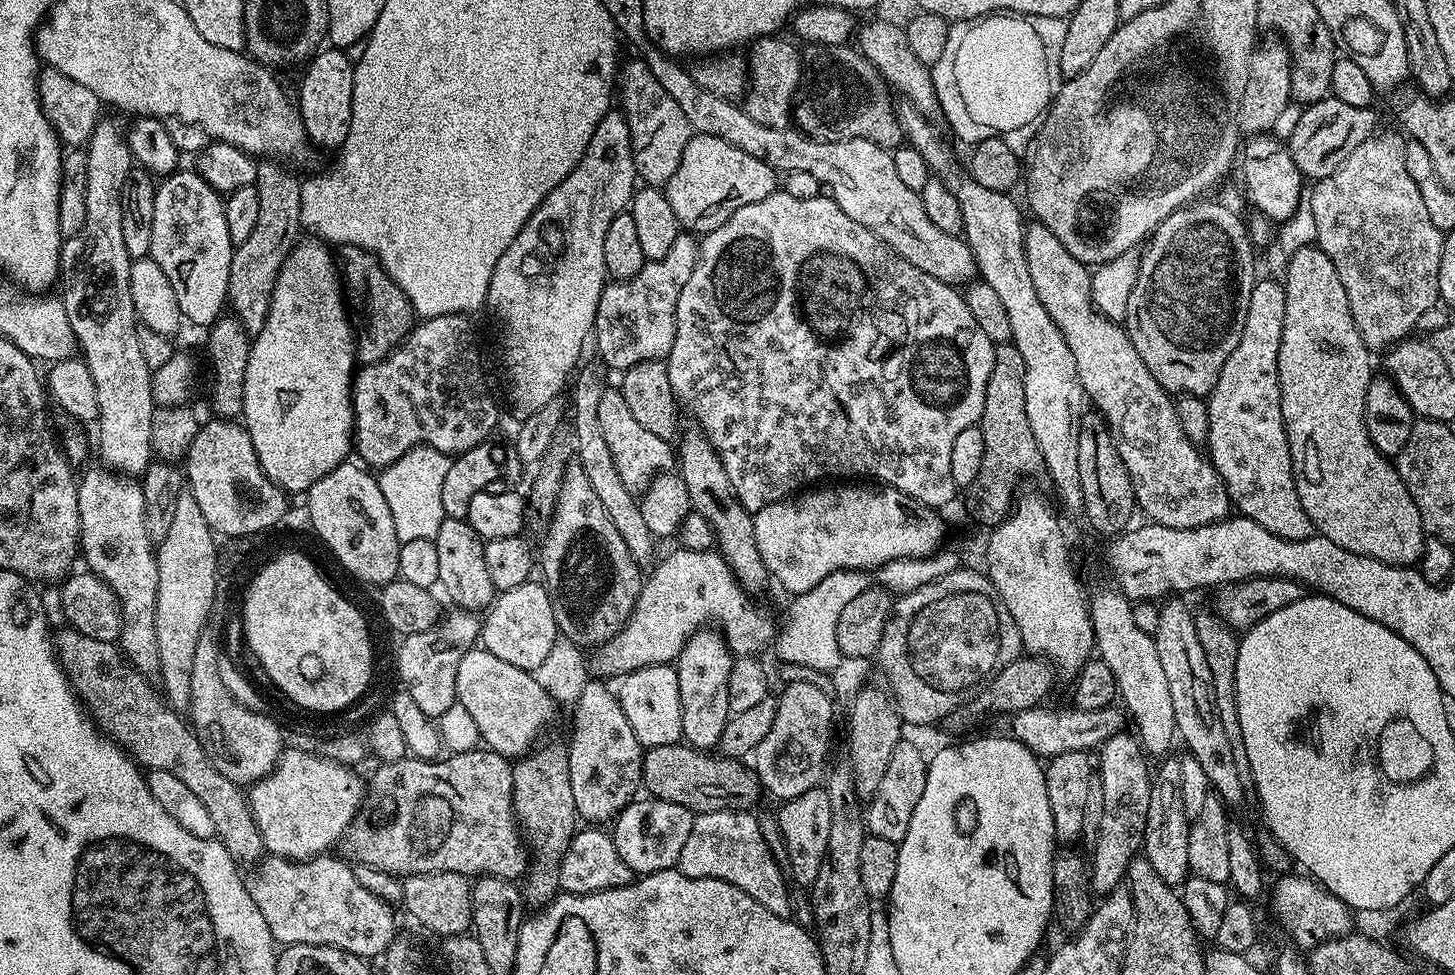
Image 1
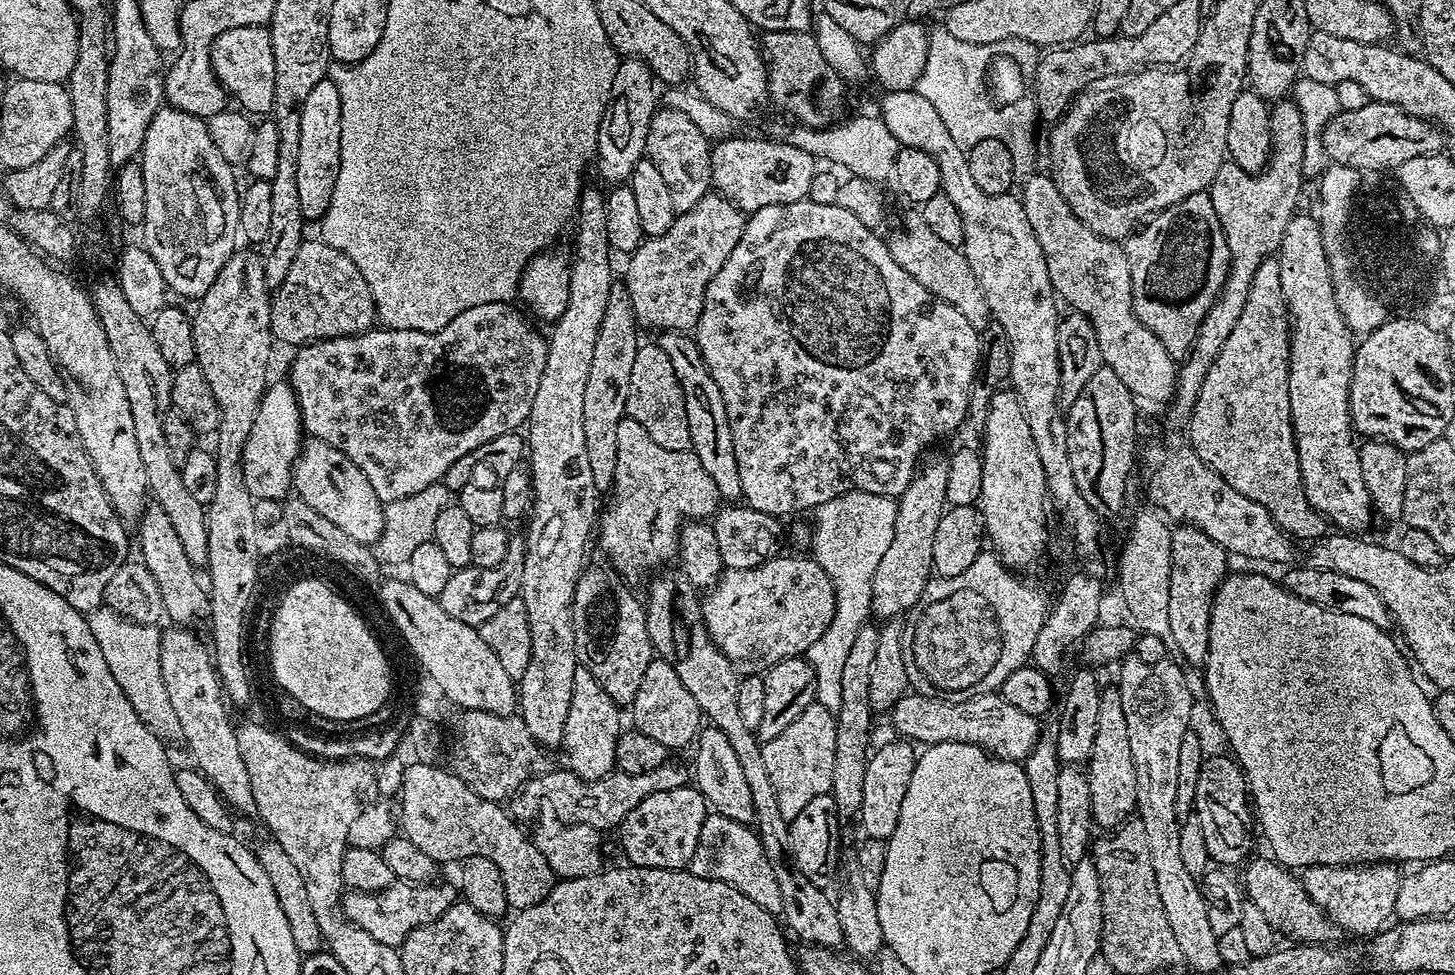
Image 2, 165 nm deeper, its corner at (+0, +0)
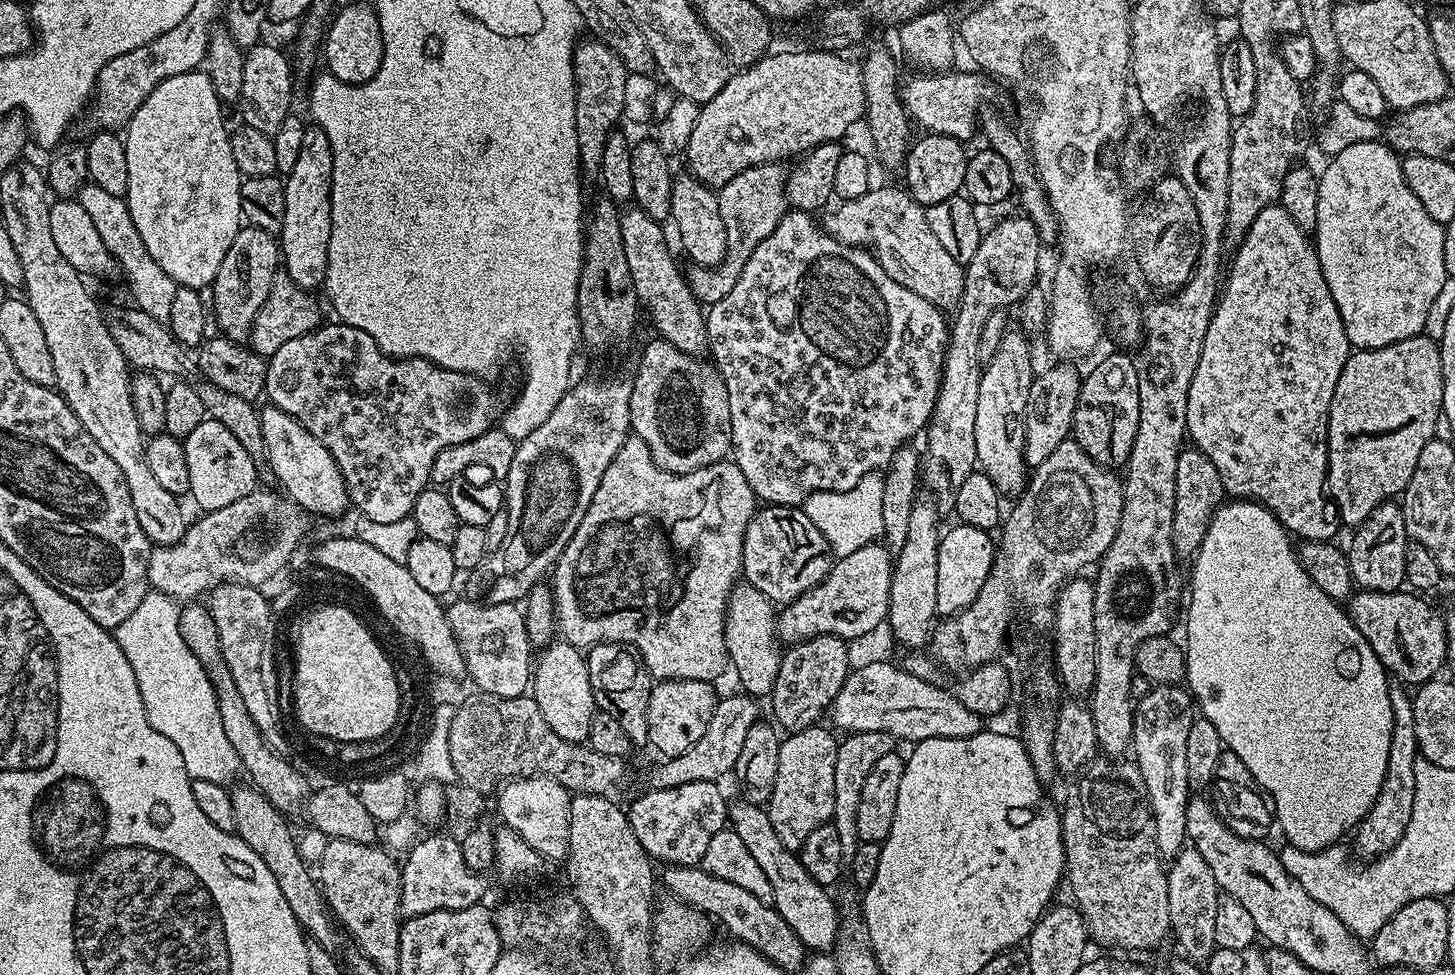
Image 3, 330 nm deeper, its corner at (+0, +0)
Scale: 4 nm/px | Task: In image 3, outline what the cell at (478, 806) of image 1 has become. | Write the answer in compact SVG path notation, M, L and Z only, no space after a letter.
M747 694L728 696L717 699L716 713L710 718L710 726L706 726L706 734L690 746L680 756L670 756L661 759L649 774L649 785L652 788L673 788L686 786L686 782L717 782L723 781L723 776L735 769L738 754L742 754L742 746L746 743L746 734L758 722L756 716L757 701Z

